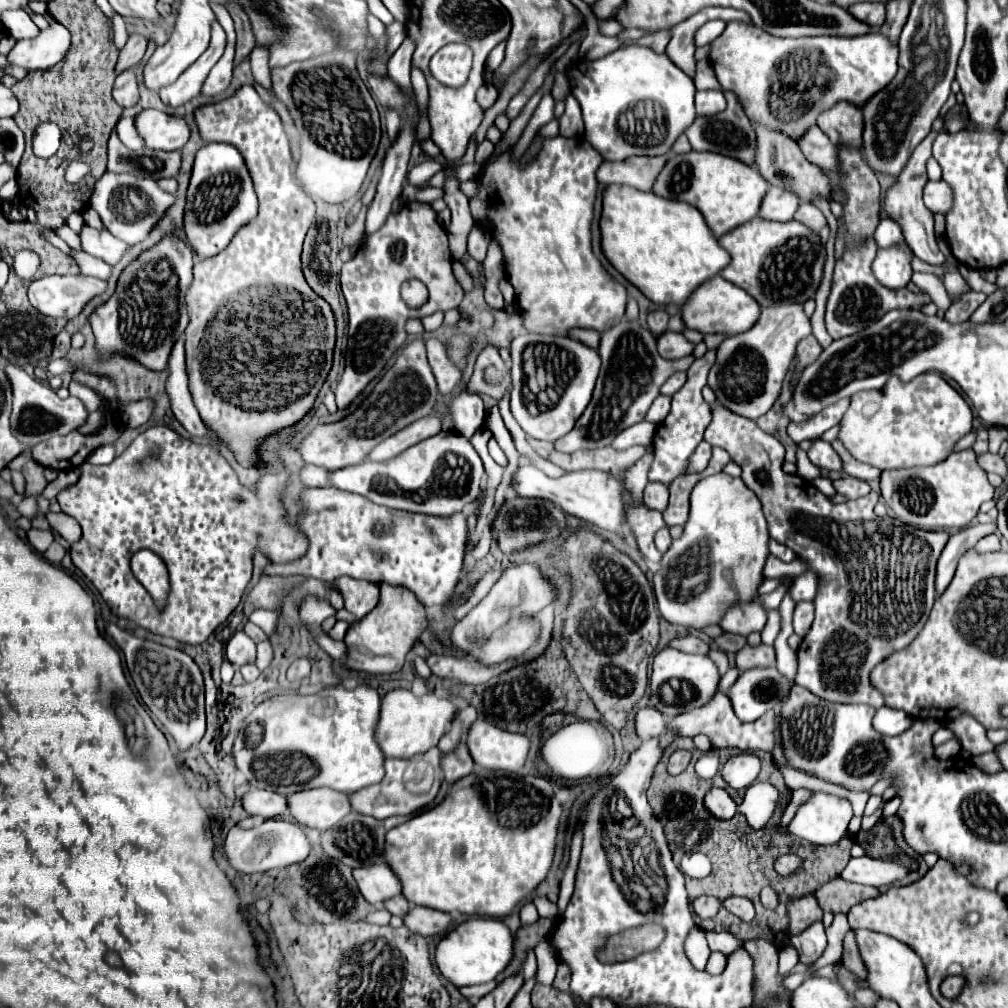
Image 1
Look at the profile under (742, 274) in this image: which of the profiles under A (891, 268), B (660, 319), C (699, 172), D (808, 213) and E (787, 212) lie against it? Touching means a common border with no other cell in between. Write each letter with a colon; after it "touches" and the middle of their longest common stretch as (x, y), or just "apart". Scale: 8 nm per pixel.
A: apart
B: apart
C: touches (737, 227)
D: touches (805, 225)
E: touches (773, 220)

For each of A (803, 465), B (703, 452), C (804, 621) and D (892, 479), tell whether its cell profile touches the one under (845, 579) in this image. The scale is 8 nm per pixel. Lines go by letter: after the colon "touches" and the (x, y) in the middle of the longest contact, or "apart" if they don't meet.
A: touches (803, 477)
B: touches (708, 442)
C: touches (812, 620)
D: touches (916, 527)

